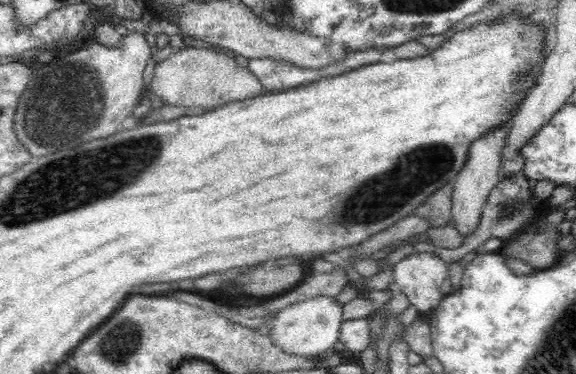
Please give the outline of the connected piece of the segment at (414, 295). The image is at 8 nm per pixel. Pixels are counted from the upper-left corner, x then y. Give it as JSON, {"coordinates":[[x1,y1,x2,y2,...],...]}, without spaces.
{"coordinates":[[434,253,410,254,394,265,392,278,410,301,410,305,427,314,443,300,440,288,449,275,449,265]]}

